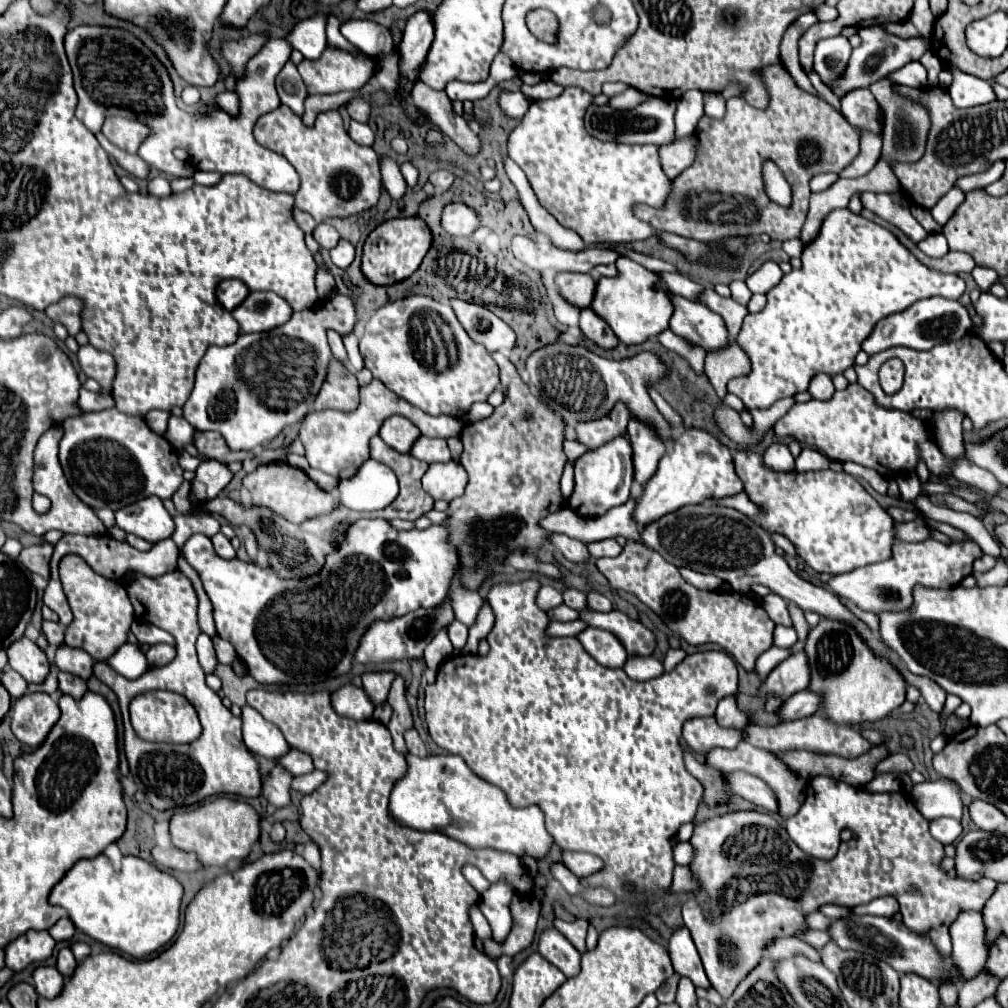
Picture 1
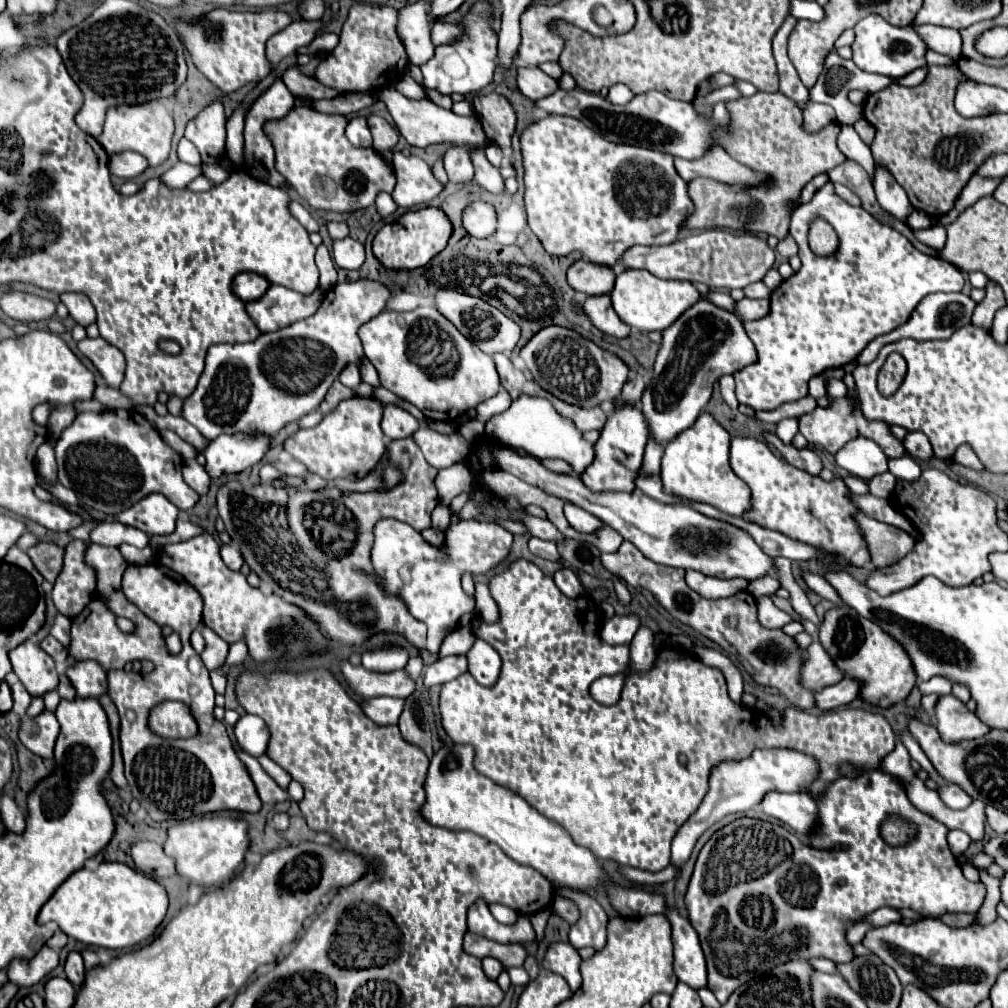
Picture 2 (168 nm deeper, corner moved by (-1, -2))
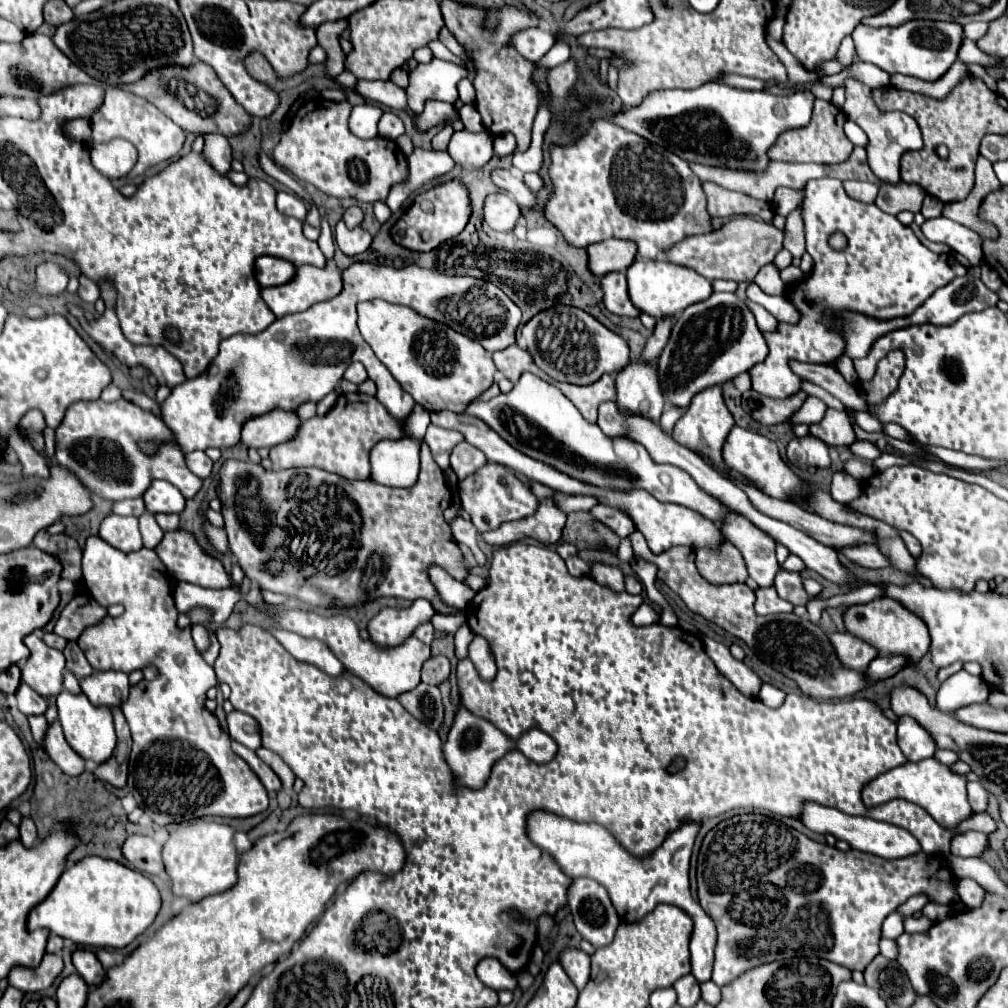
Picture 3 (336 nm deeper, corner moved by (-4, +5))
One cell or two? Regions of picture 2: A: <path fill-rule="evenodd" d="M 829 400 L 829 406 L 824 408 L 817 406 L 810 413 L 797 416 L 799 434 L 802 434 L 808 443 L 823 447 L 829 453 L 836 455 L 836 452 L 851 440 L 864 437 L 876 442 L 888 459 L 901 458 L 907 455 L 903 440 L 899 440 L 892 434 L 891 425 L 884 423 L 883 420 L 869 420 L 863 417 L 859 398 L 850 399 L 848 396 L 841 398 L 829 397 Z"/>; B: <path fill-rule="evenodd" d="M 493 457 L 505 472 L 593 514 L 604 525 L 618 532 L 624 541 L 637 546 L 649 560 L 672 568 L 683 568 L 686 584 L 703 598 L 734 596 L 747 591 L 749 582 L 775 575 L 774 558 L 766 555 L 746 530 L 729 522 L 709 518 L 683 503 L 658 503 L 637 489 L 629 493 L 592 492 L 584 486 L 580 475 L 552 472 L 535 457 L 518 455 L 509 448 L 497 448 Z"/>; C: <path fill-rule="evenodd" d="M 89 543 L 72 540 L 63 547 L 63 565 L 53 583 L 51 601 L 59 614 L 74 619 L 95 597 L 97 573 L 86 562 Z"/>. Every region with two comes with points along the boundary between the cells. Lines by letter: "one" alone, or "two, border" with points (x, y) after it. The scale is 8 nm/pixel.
A: one
B: two, border (685, 571), (690, 568), (711, 575), (714, 578), (729, 579), (741, 577), (748, 582)
C: one

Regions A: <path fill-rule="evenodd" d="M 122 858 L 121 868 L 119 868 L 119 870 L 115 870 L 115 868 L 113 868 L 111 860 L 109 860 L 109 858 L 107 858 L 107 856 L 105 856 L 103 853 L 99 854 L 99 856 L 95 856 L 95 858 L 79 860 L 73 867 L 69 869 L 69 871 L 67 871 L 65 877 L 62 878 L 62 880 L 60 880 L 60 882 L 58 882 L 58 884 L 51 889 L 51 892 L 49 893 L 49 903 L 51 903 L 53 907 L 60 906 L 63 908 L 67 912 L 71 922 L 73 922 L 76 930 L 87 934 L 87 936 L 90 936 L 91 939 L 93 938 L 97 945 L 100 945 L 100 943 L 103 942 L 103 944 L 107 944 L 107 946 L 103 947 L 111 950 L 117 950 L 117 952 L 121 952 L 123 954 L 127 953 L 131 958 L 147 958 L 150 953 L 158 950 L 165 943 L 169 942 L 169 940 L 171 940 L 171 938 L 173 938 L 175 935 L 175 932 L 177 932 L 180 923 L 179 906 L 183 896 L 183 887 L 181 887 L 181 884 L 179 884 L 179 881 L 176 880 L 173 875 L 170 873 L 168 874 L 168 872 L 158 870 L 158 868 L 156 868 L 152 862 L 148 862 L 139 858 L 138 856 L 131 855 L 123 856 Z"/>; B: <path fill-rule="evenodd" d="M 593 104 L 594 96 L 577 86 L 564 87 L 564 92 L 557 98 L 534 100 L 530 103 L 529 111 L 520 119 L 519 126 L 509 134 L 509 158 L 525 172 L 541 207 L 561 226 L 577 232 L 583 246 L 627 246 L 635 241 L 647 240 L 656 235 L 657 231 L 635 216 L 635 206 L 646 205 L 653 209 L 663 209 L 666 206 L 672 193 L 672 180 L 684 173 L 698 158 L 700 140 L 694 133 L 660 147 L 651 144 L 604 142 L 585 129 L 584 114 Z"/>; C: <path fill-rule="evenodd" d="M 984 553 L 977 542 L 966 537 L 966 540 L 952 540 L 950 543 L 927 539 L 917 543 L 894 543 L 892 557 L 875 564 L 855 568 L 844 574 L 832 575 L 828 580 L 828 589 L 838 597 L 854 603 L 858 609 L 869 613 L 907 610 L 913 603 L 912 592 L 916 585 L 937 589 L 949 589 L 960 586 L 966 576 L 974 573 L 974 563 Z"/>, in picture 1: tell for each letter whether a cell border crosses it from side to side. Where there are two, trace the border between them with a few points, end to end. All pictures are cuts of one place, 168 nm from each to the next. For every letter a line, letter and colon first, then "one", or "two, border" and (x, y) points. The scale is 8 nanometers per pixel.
A: one
B: two, border (659, 147), (660, 167), (671, 181)
C: one

